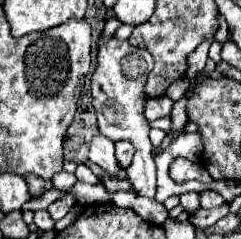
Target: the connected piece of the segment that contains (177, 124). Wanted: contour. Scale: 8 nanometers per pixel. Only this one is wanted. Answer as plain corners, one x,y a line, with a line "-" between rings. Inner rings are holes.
190,87
185,96
174,103
171,112
172,126
171,129
167,132
167,135
173,134
173,132
181,131
185,124
188,122
186,106
190,96
192,95
192,92
193,88

